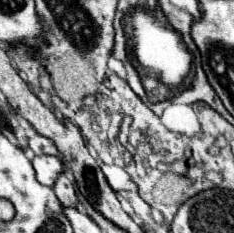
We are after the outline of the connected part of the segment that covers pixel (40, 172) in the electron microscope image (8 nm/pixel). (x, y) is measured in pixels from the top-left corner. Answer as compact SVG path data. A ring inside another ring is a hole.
M42 155L42 157L34 157L32 161L34 171L36 171L36 179L42 185L52 187L56 177L64 171L64 163L60 157L50 157L50 155Z

